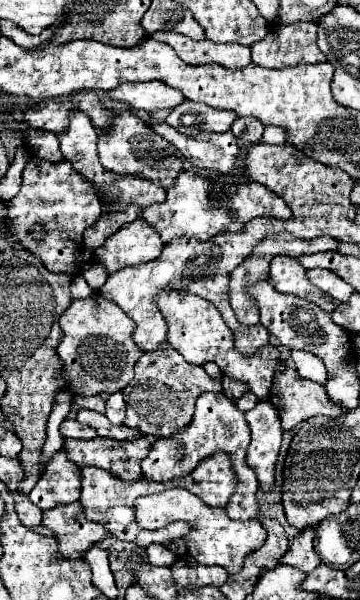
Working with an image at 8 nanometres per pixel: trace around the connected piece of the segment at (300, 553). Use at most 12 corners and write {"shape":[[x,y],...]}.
{"shape":[[314,527],[298,533],[280,563],[304,573],[320,565]]}

